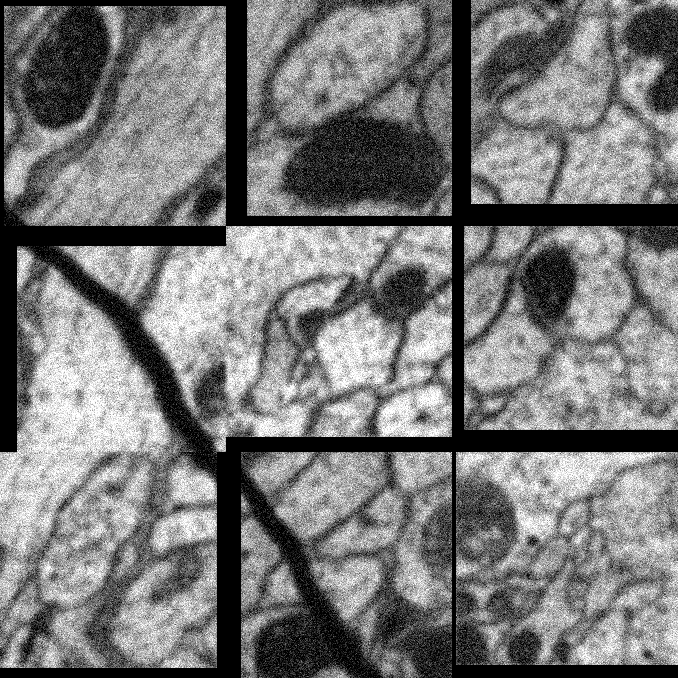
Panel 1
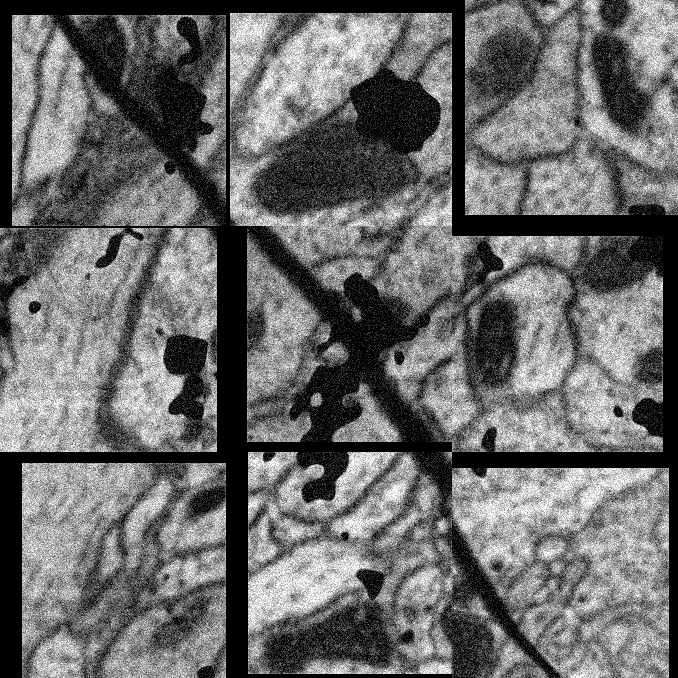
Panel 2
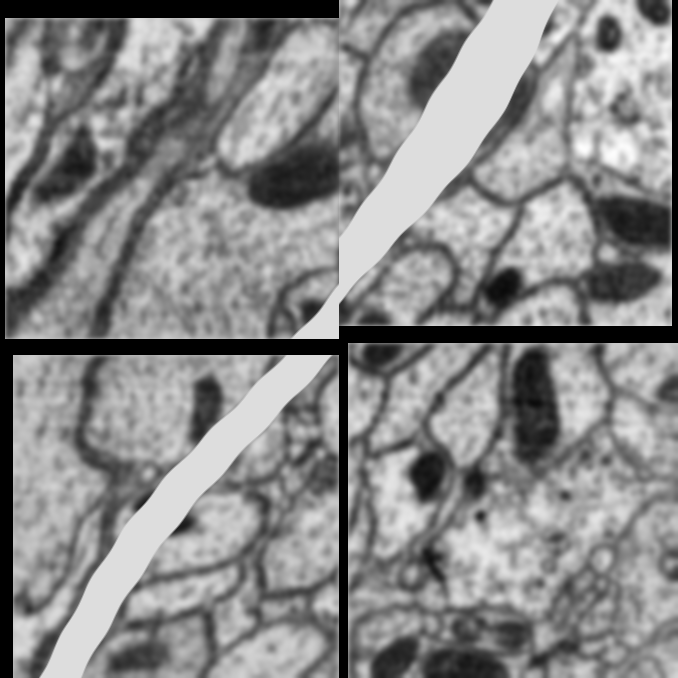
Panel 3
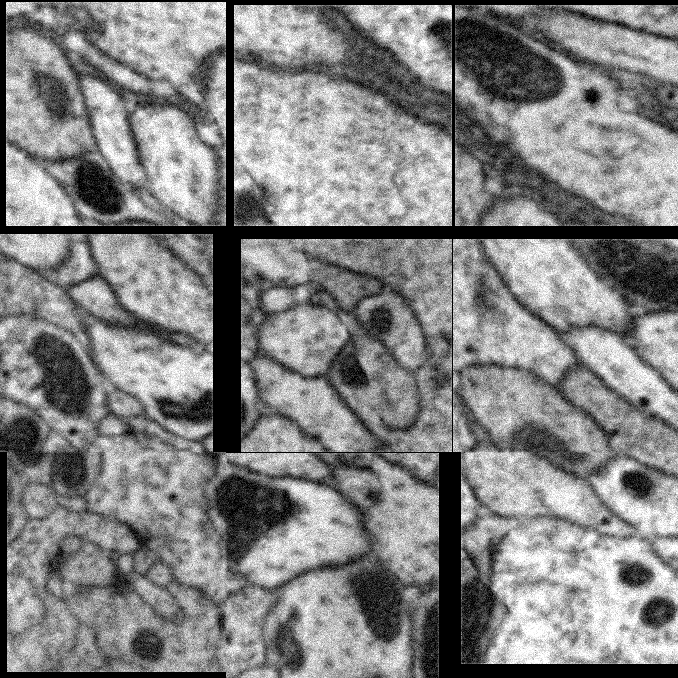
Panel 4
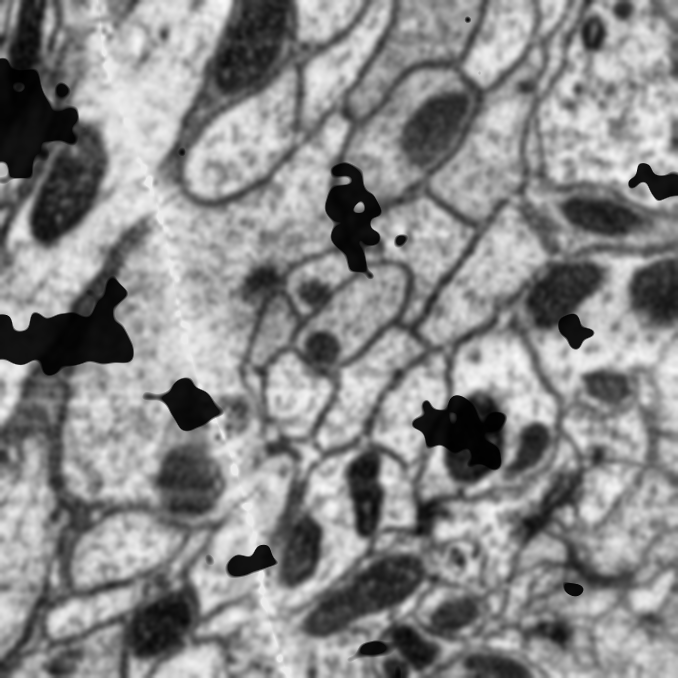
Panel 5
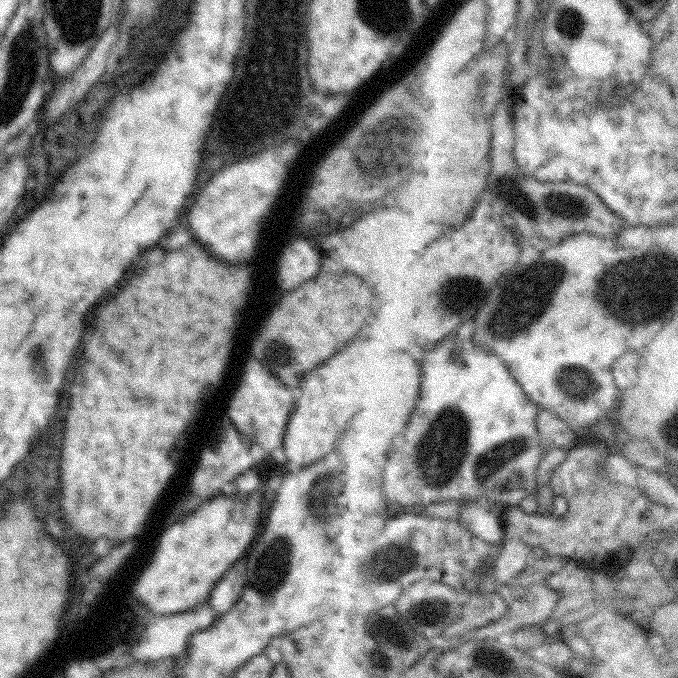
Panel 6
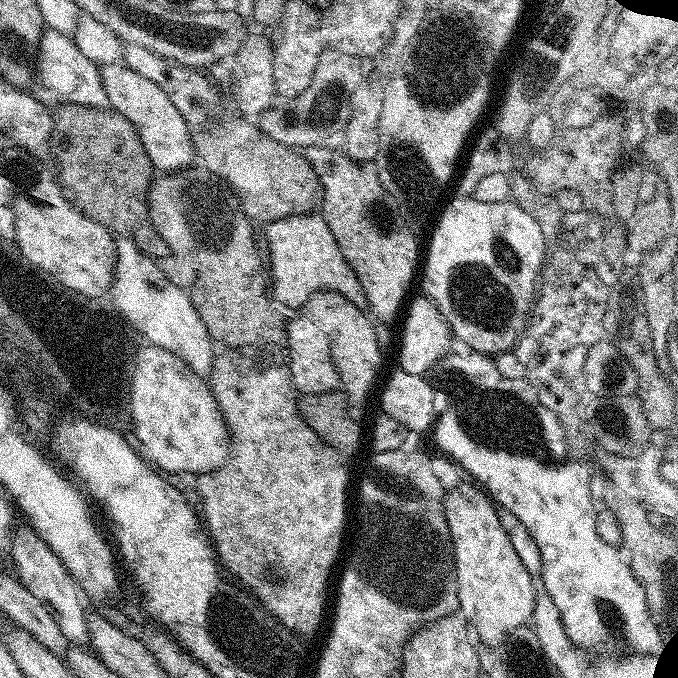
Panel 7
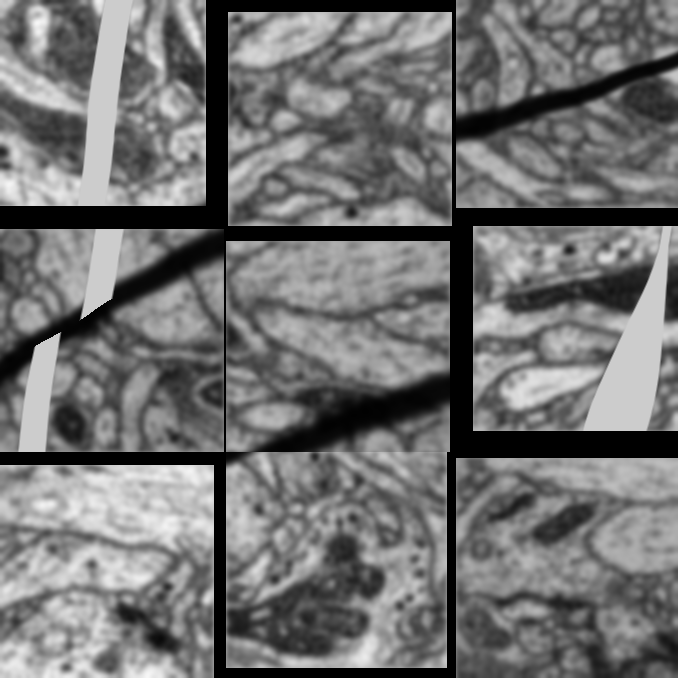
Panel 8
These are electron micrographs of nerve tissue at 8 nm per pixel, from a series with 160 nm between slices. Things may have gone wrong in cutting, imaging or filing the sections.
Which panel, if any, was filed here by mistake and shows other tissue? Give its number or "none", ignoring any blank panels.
8

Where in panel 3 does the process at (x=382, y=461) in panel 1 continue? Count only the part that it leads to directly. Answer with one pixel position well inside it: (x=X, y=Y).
(x=317, y=533)

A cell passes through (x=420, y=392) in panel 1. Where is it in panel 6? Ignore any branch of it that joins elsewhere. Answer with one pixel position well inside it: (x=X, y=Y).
(x=314, y=541)

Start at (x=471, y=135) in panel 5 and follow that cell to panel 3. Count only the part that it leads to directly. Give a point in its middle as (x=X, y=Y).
(x=532, y=155)

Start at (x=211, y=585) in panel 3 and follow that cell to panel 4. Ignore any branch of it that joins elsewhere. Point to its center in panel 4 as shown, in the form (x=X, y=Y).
(x=108, y=112)

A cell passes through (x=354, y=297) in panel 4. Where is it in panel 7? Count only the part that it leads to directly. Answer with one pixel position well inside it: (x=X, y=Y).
(x=324, y=412)

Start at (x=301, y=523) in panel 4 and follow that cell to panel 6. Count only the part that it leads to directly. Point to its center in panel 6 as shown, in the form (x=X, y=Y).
(x=475, y=435)

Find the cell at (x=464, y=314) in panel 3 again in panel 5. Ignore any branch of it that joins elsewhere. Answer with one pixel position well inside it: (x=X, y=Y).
(x=360, y=384)

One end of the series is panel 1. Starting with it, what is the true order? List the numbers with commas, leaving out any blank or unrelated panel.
1, 2, 3, 4, 5, 6, 7

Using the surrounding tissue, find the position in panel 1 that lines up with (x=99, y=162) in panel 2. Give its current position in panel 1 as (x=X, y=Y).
(x=47, y=182)

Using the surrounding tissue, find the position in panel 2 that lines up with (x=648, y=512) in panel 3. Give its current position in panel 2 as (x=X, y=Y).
(x=601, y=499)

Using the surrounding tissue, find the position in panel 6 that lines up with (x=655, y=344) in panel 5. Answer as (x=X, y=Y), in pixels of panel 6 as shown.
(x=648, y=337)

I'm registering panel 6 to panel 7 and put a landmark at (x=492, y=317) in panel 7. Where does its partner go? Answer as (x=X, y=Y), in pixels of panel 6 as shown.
(x=408, y=484)

